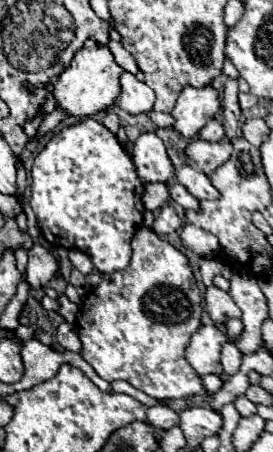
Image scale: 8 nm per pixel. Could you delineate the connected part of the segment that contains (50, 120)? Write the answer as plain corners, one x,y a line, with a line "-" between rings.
58,107
52,111
52,113
48,113
46,117
44,117
44,121
42,121
42,125
40,125
40,129
38,129
38,135
42,137
44,133
48,133
48,131
52,131
62,119
64,119
66,115
64,115
64,111
60,111

